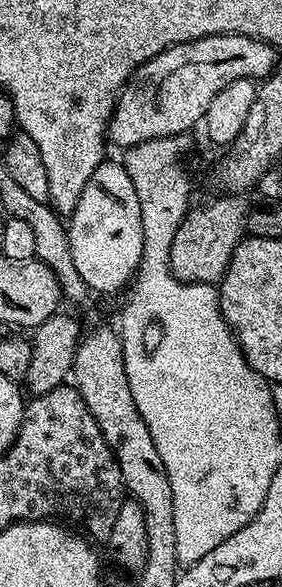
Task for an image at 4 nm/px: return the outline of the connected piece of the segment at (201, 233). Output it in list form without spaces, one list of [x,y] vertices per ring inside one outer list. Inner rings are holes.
[[[221,194],[218,200],[205,204],[202,208],[190,207],[185,213],[179,230],[175,230],[175,242],[171,242],[169,271],[185,284],[216,285],[225,277],[233,251],[240,246],[246,235],[245,216],[250,210],[237,194]]]

